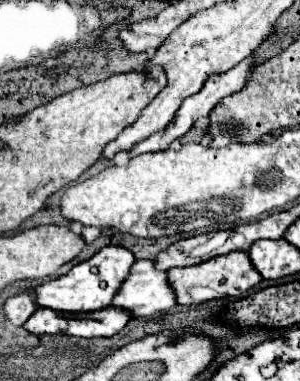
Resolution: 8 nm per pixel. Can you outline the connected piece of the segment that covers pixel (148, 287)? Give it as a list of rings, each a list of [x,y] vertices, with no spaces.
[[[136,260],[110,306],[128,310],[132,318],[150,318],[168,312],[176,302],[166,284],[166,272],[158,272],[150,260]]]

